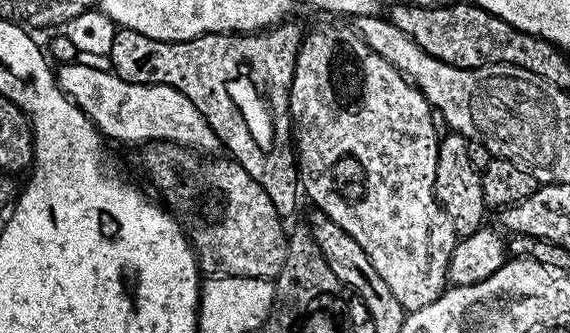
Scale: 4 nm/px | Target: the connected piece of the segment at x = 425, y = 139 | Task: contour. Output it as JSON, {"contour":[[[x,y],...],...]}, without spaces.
{"contour":[[[333,23],[337,24],[317,28],[310,36],[308,33],[302,39],[301,49],[295,62],[295,74],[289,87],[289,118],[297,153],[299,184],[304,195],[305,192],[309,195],[309,200],[313,203],[312,207],[316,211],[327,214],[331,222],[343,226],[343,230],[347,230],[347,234],[351,234],[351,238],[355,238],[355,242],[363,246],[363,250],[371,258],[371,266],[379,270],[379,278],[383,278],[383,282],[387,282],[387,287],[391,289],[391,294],[399,298],[399,306],[403,306],[406,313],[423,310],[423,306],[431,306],[431,302],[438,300],[441,293],[445,291],[449,279],[451,250],[459,239],[457,231],[451,226],[451,218],[447,218],[447,214],[441,209],[441,203],[437,201],[437,195],[435,195],[435,166],[439,143],[439,131],[437,132],[436,126],[433,125],[435,113],[427,97],[400,70],[391,66],[387,58],[375,54],[375,50],[371,50],[371,46],[367,46],[364,38],[357,33],[356,27],[344,28],[341,25],[344,23]]]}

